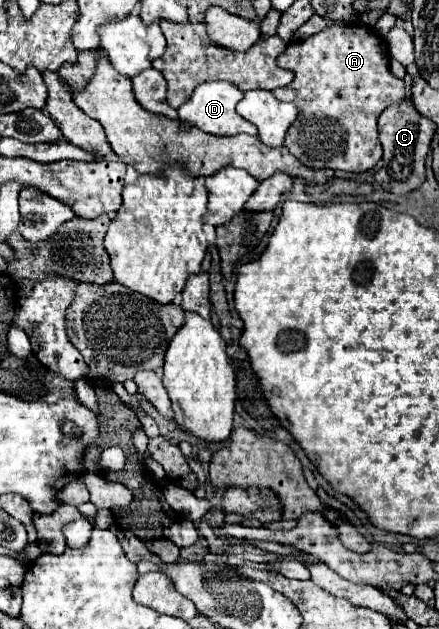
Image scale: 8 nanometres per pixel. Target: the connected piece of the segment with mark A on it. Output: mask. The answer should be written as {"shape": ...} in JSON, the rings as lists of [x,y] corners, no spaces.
{"shape":[[[354,23],[354,25],[346,25],[346,27],[340,27],[340,25],[332,25],[332,27],[326,27],[324,31],[304,39],[304,41],[296,41],[296,43],[290,43],[288,49],[278,57],[278,65],[282,65],[284,69],[290,69],[294,71],[294,81],[286,87],[280,87],[280,89],[274,89],[272,93],[282,99],[282,101],[292,101],[298,109],[300,109],[300,115],[298,119],[292,123],[290,131],[286,133],[286,147],[290,147],[290,151],[294,151],[294,155],[298,155],[298,159],[302,159],[302,163],[306,163],[308,167],[314,167],[314,169],[322,169],[322,167],[328,167],[328,169],[342,169],[342,171],[352,171],[352,173],[362,173],[362,171],[368,171],[372,169],[380,159],[382,159],[382,145],[378,141],[378,129],[376,129],[376,121],[380,117],[380,113],[390,105],[390,103],[398,103],[404,99],[404,81],[402,79],[396,79],[390,69],[388,69],[388,49],[386,49],[386,41],[370,27],[366,25],[360,25],[360,23]]]}

